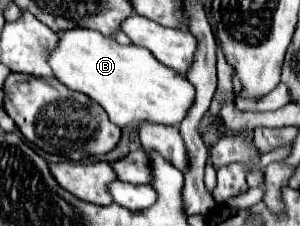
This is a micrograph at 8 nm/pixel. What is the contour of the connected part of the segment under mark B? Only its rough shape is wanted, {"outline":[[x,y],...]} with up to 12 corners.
{"outline":[[60,31],[48,65],[118,127],[176,127],[190,81],[148,49]]}

